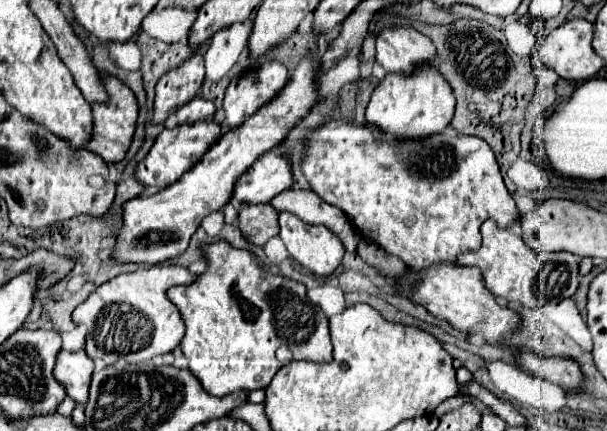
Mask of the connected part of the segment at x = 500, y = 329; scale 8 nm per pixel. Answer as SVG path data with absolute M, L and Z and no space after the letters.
M438 264L424 272L412 272L408 280L420 280L420 288L412 294L412 302L422 304L428 312L438 318L448 320L456 330L466 334L480 334L488 344L496 348L504 348L504 334L514 332L522 320L520 314L502 308L496 296L486 288L484 276L478 268L464 268L458 264Z

